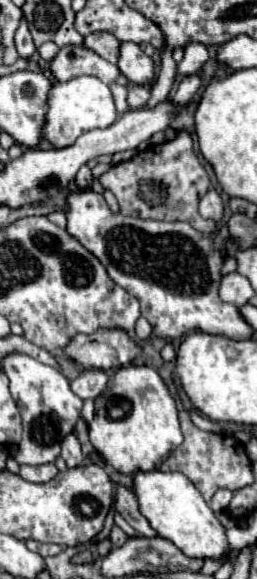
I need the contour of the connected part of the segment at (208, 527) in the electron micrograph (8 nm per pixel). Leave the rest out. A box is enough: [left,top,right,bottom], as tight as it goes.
[134,469,230,559]

